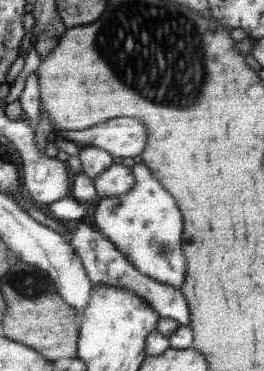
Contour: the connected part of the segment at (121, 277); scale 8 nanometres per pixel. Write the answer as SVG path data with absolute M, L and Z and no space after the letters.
M84 222L79 224L72 232L70 241L76 253L82 258L86 272L91 278L93 285L109 285L109 287L119 287L119 289L127 289L139 294L157 313L160 317L174 319L181 325L190 325L192 320L190 314L190 306L181 290L177 290L171 285L164 285L155 281L155 278L147 277L147 274L141 273L135 269L127 258L111 243L103 233L95 227L91 227Z

